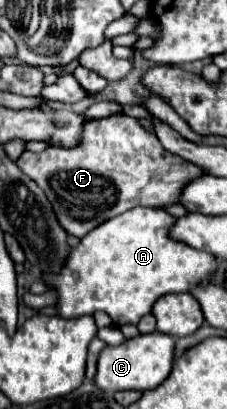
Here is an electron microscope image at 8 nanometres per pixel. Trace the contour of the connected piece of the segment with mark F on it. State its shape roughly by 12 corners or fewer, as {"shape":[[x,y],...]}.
{"shape":[[122,113],[16,163],[78,239],[204,175]]}

